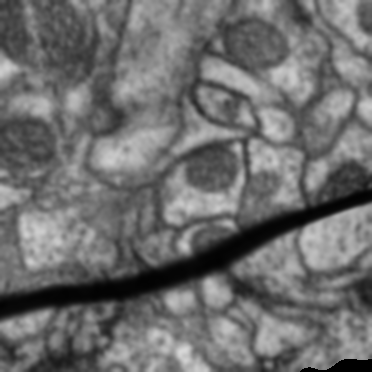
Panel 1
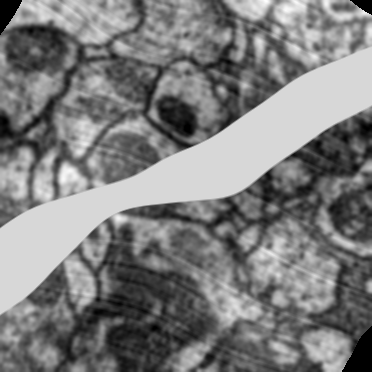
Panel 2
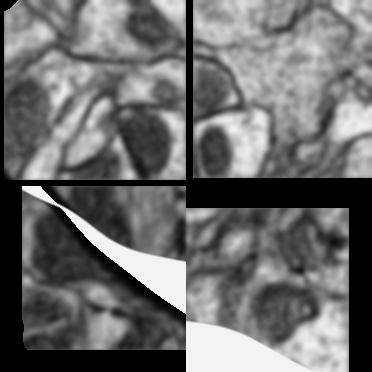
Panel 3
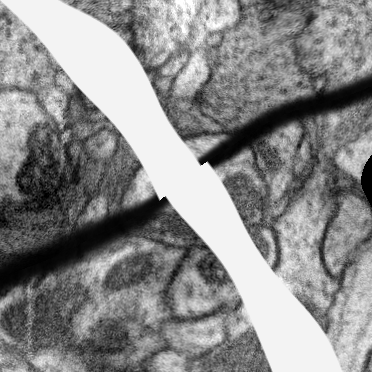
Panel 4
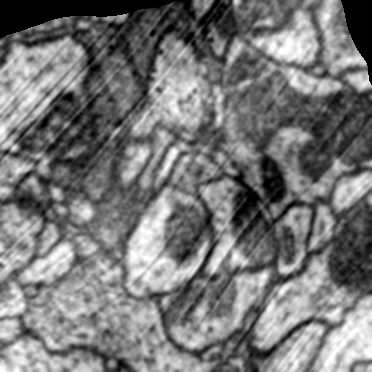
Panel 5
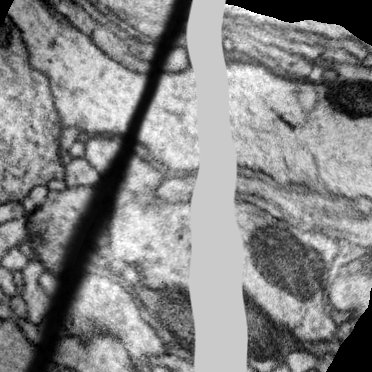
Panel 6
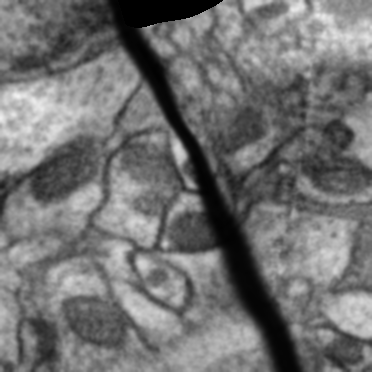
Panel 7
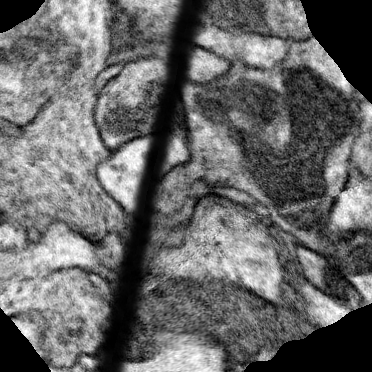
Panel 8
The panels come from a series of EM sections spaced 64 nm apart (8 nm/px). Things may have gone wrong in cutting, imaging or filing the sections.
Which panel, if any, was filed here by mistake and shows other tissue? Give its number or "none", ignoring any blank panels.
6

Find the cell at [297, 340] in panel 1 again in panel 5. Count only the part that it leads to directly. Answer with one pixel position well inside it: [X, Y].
[10, 302]

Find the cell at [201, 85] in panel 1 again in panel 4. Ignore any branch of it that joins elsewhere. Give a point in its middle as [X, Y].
[216, 279]

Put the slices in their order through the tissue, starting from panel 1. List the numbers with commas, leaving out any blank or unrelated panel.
1, 7, 2, 3, 8, 5, 4

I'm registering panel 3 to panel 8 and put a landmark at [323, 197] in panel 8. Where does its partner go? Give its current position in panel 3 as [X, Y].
[122, 303]

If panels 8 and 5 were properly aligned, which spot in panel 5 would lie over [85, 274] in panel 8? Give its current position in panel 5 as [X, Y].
[47, 248]

